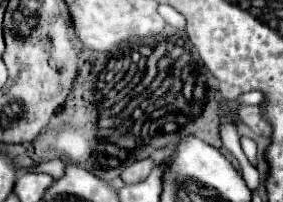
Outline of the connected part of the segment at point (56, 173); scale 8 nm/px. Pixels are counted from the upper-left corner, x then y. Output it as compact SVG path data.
M55 159L55 161L45 161L45 163L41 163L41 165L37 165L37 167L33 167L33 169L29 169L29 171L41 171L41 173L49 173L49 175L53 175L55 179L57 177L61 177L65 171L63 171L65 167L63 167L63 163L59 161L59 159Z

